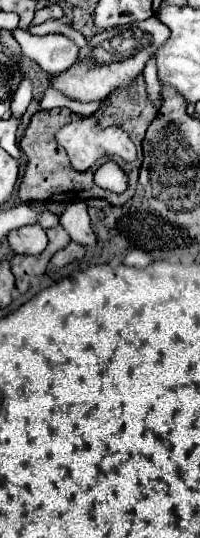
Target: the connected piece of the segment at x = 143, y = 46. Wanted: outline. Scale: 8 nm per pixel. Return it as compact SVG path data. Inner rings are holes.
M155 16L141 20L141 22L127 24L127 28L115 26L109 30L103 30L103 32L95 34L85 48L79 50L79 64L75 64L73 68L55 76L49 86L61 90L63 94L67 94L73 100L81 100L81 102L101 100L101 98L109 96L111 92L125 88L137 76L141 76L145 64L167 42L169 34L171 34L169 28L165 24L161 24Z

